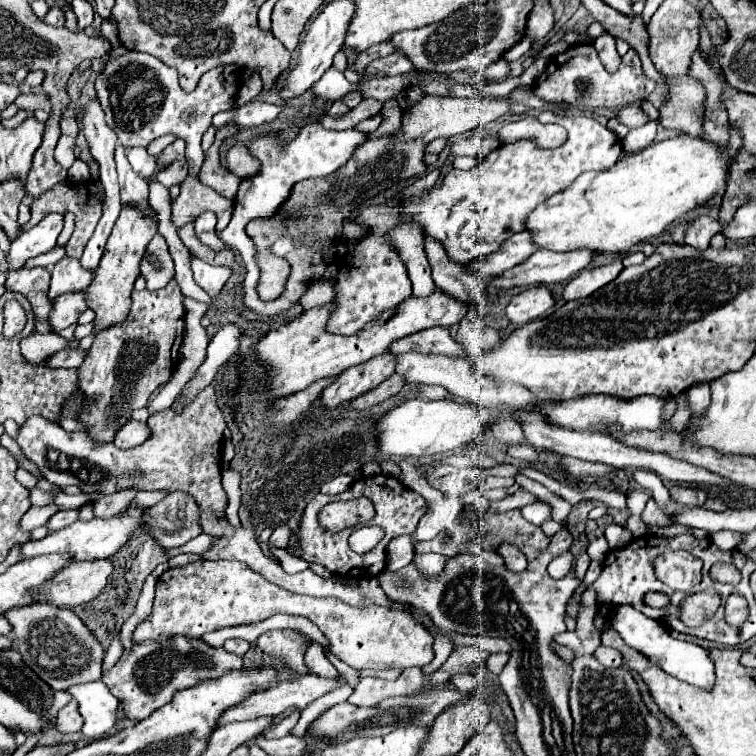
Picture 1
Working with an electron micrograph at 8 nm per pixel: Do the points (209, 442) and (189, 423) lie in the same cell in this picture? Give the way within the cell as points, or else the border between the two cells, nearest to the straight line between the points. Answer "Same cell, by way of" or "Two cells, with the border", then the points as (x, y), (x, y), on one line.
Same cell, by way of (199, 436)

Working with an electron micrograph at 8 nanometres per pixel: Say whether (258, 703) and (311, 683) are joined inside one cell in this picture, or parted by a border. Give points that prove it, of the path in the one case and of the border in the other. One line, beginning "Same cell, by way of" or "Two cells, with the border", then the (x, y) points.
Same cell, by way of (292, 697)

